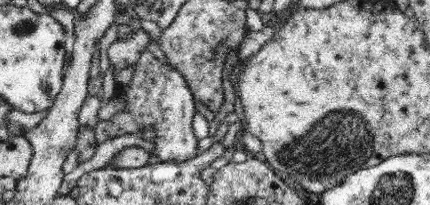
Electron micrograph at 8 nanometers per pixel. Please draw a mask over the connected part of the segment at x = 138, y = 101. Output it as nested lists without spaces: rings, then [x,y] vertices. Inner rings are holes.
[[[146,49],[142,51],[139,60],[135,64],[135,76],[129,86],[129,90],[124,94],[127,101],[127,110],[115,114],[112,120],[108,122],[100,121],[94,128],[97,145],[119,136],[119,134],[138,134],[139,128],[143,126],[155,126],[155,150],[152,156],[159,156],[163,162],[167,161],[186,161],[195,158],[201,154],[199,150],[199,139],[195,136],[192,121],[194,120],[195,102],[192,91],[188,88],[185,77],[173,67],[162,64]]]

